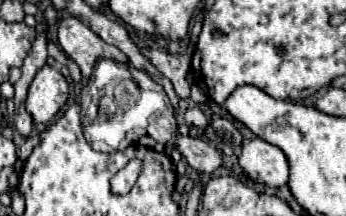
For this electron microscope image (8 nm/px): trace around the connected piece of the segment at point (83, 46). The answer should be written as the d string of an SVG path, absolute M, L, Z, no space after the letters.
M66 16L60 22L58 42L64 48L64 52L80 66L84 78L90 78L96 62L102 58L128 64L128 56L124 52L120 52L116 46L100 40L98 34L94 34L86 24L82 24L74 16Z

